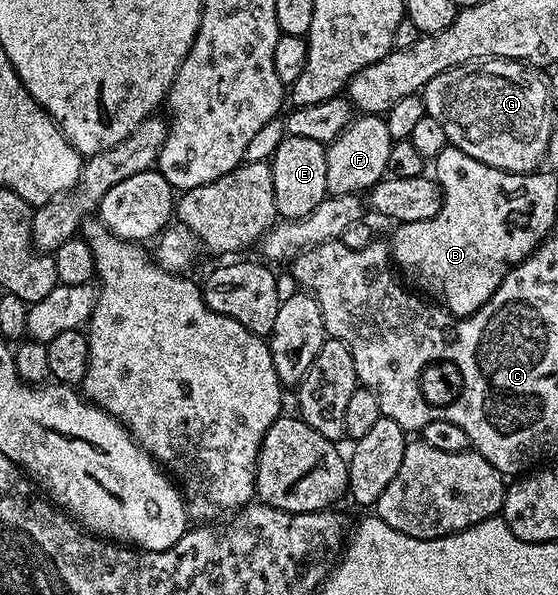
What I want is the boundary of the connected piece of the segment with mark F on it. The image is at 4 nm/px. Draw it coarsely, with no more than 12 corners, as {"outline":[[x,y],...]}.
{"outline":[[354,117],[328,143],[329,194],[361,194],[387,174],[384,117]]}

